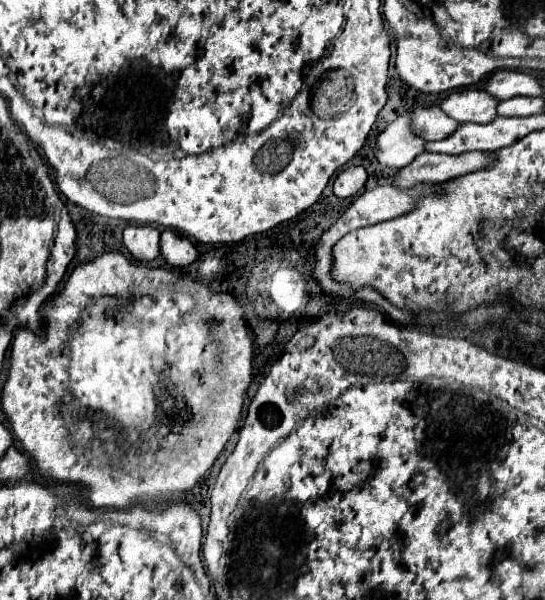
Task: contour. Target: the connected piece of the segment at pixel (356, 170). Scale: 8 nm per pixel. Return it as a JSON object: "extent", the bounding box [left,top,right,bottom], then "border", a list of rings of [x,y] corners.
{"extent":[333,167,367,199],"border":[[[349,167],[345,171],[341,171],[333,183],[333,193],[339,199],[347,199],[353,197],[367,181],[367,171],[363,167]]]}

